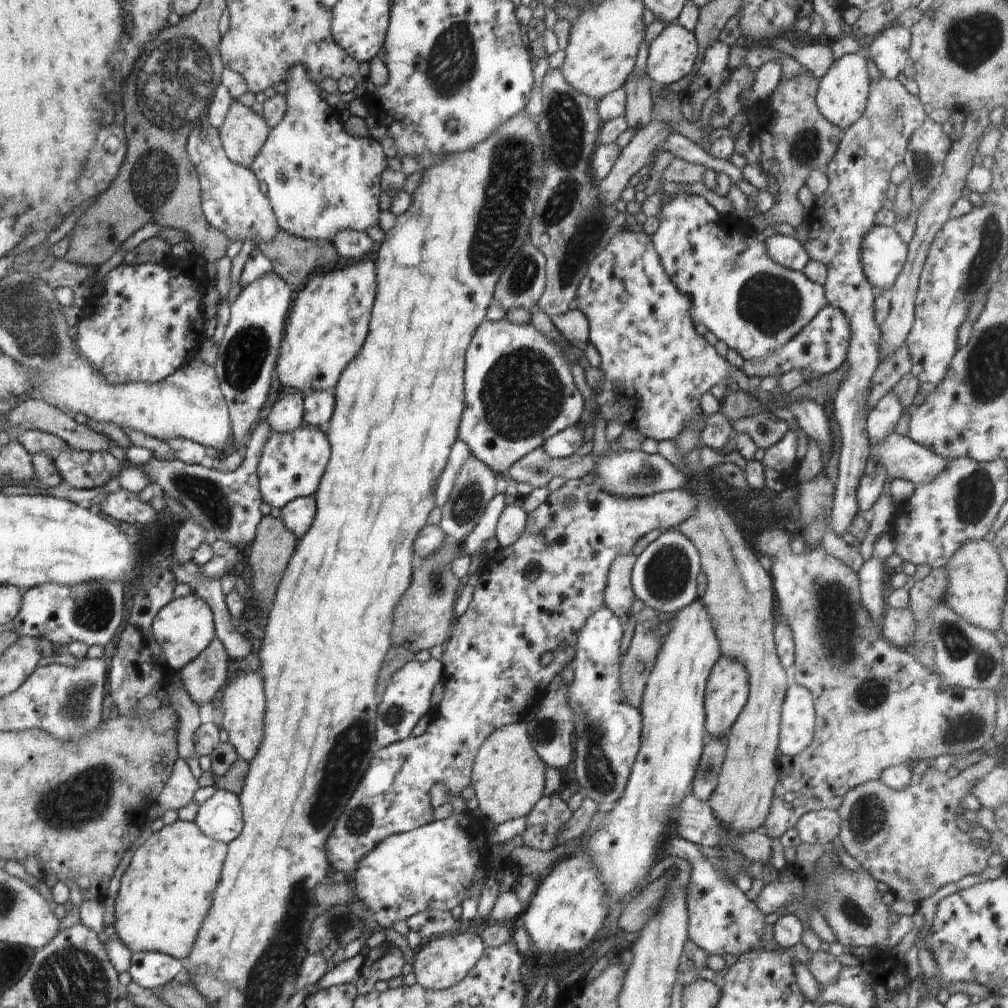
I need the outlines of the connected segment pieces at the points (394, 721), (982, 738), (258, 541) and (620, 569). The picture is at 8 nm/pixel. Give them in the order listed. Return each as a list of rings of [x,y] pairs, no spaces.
[[[412,657],[391,676],[380,698],[375,718],[375,741],[379,749],[410,736],[418,720],[430,712],[432,690],[442,678],[442,661],[432,657],[425,661],[417,661]]]
[[[764,530],[756,536],[753,546],[766,563],[769,575],[773,580],[775,597],[778,598],[778,606],[783,614],[784,620],[790,627],[795,644],[795,659],[793,662],[794,674],[792,681],[803,686],[810,691],[814,701],[815,725],[813,737],[810,744],[792,758],[780,756],[777,766],[778,782],[776,783],[772,806],[765,820],[764,834],[770,839],[779,839],[786,830],[795,828],[798,819],[808,811],[819,811],[820,809],[830,809],[837,811],[842,804],[845,794],[855,786],[868,781],[878,781],[883,770],[896,765],[912,766],[922,759],[935,759],[942,755],[967,756],[979,748],[990,749],[993,745],[993,734],[996,726],[997,696],[996,692],[988,689],[961,689],[960,687],[944,686],[941,682],[940,673],[935,669],[927,669],[916,660],[915,654],[909,648],[895,647],[890,644],[881,633],[880,624],[870,618],[868,611],[864,608],[859,591],[859,576],[857,572],[842,562],[842,559],[829,555],[822,546],[808,548],[805,553],[798,554],[791,549],[791,540],[782,530]]]
[[[264,515],[258,523],[254,540],[248,546],[246,560],[254,571],[254,596],[257,600],[262,600],[261,610],[266,602],[274,600],[274,592],[277,591],[278,582],[282,578],[292,553],[295,551],[297,536],[284,526],[280,517],[274,518],[272,515]]]
[[[632,551],[615,558],[607,572],[607,583],[603,594],[603,604],[617,617],[630,614],[636,599],[631,587],[631,572],[637,556]]]

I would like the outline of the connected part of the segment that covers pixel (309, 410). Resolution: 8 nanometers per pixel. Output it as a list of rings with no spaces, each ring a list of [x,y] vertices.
[[[334,390],[308,392],[303,397],[303,407],[304,424],[325,429],[335,409]]]

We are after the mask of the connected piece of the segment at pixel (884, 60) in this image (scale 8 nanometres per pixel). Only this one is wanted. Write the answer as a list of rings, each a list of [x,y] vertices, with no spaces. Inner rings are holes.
[[[896,22],[874,39],[868,47],[867,56],[876,63],[882,77],[891,81],[904,70],[910,45],[910,30]]]

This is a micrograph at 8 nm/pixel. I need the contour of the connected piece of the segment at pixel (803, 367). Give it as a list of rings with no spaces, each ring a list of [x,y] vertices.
[[[826,305],[797,335],[794,335],[794,338],[777,351],[772,351],[759,359],[745,360],[740,369],[741,374],[746,374],[748,378],[758,376],[763,379],[766,376],[779,377],[788,371],[795,370],[800,371],[806,381],[811,381],[835,371],[847,360],[850,339],[851,328],[848,317],[841,310]]]

